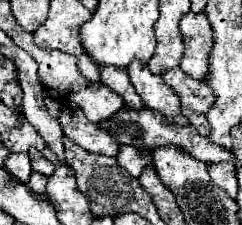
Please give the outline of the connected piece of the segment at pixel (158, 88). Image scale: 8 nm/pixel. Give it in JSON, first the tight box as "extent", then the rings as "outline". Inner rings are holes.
{"extent":[128,63,188,127],"outline":[[[132,63],[132,67],[128,67],[128,75],[146,107],[160,111],[168,123],[176,123],[182,127],[188,125],[188,119],[180,111],[178,95],[162,83],[162,77],[152,75],[146,65],[140,67],[138,63]]]}

